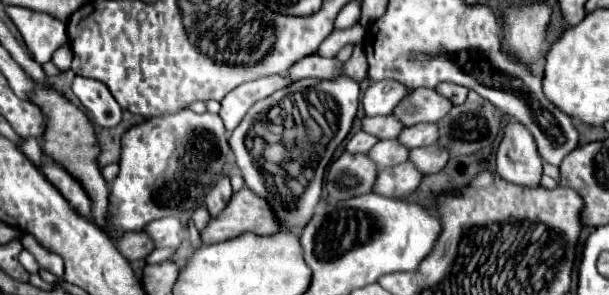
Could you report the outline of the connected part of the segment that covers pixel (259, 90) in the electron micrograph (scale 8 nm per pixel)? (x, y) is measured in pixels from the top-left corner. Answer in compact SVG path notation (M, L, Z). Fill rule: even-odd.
M266 76L266 78L258 78L258 80L252 80L234 88L228 96L224 96L224 100L220 102L222 108L218 112L226 130L232 132L240 124L244 114L252 108L252 104L256 104L258 100L270 96L272 92L288 84L290 80L286 76Z

